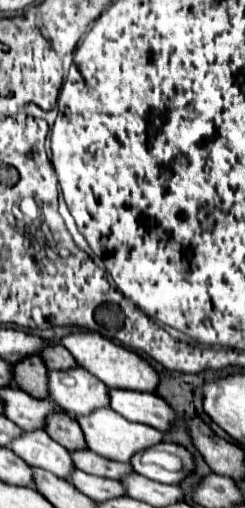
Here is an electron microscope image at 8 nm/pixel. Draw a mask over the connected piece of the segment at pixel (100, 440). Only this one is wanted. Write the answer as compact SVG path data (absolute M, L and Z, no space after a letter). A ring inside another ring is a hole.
M103 407L103 409L95 409L93 413L89 415L77 415L75 421L79 423L83 435L85 435L85 443L91 451L103 455L105 459L113 459L113 461L123 461L127 463L127 459L131 459L131 455L135 451L141 451L143 447L151 447L155 443L159 443L163 439L163 433L153 429L153 427L147 427L143 423L131 423L127 419L123 419L119 413L111 411L109 407Z

